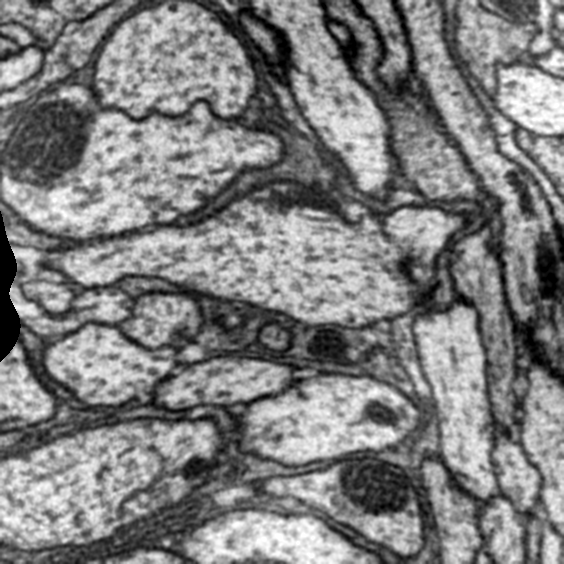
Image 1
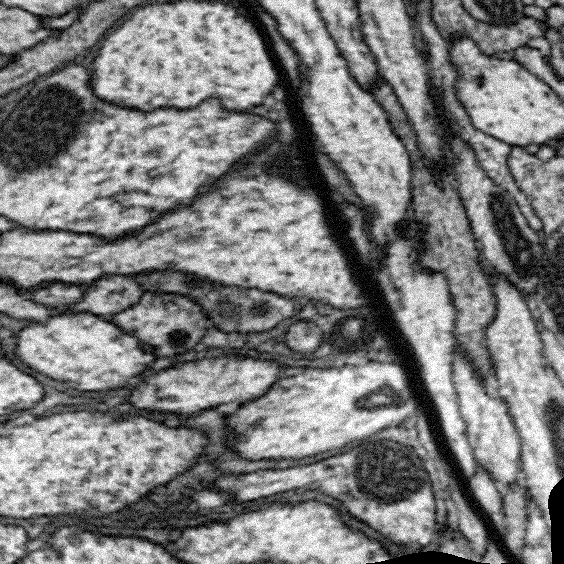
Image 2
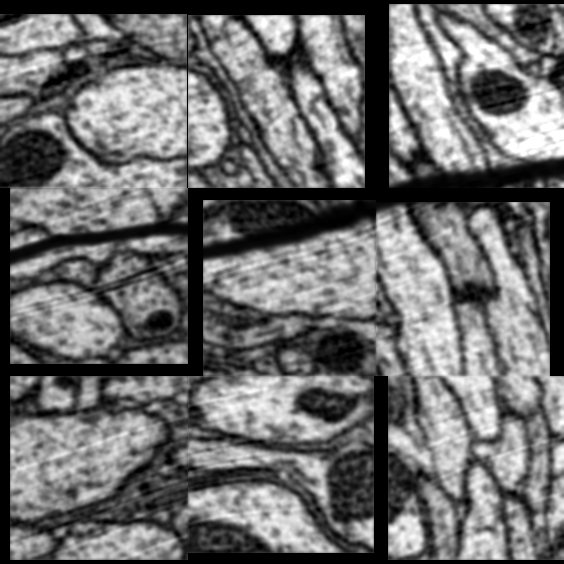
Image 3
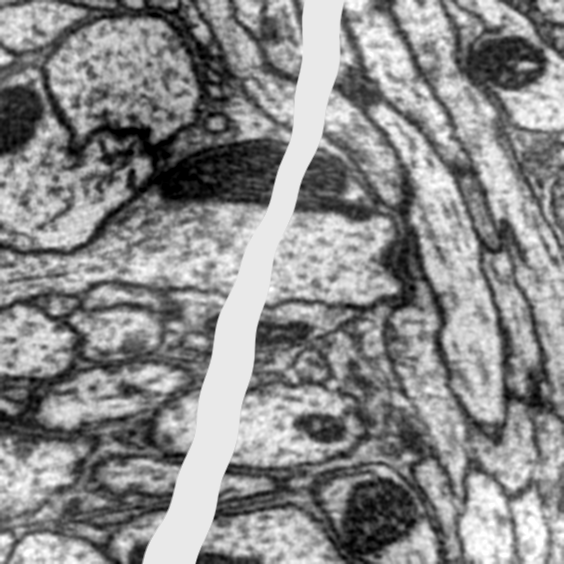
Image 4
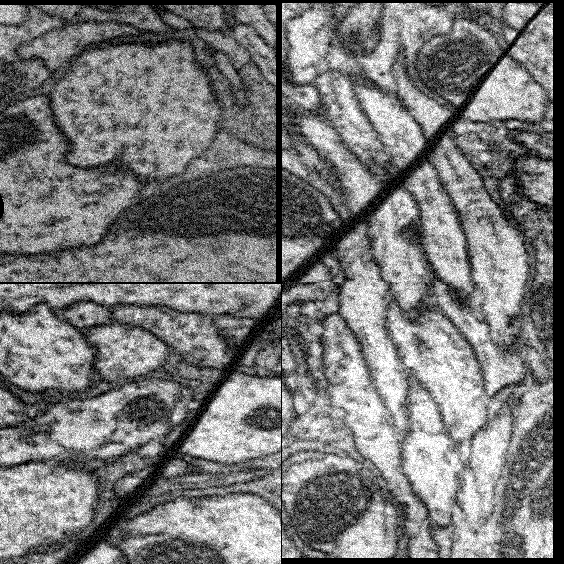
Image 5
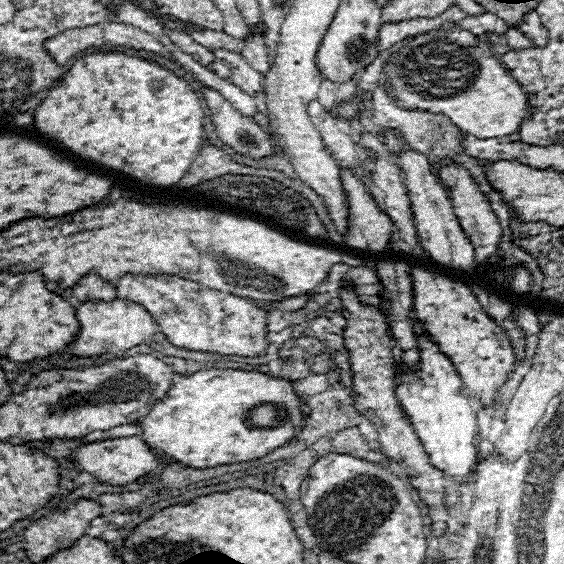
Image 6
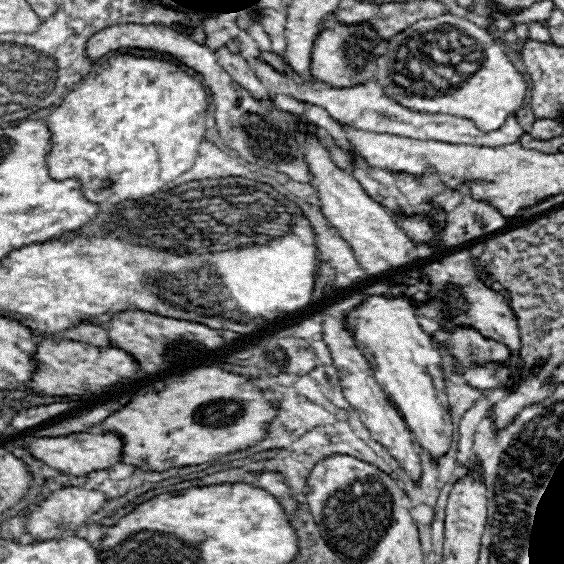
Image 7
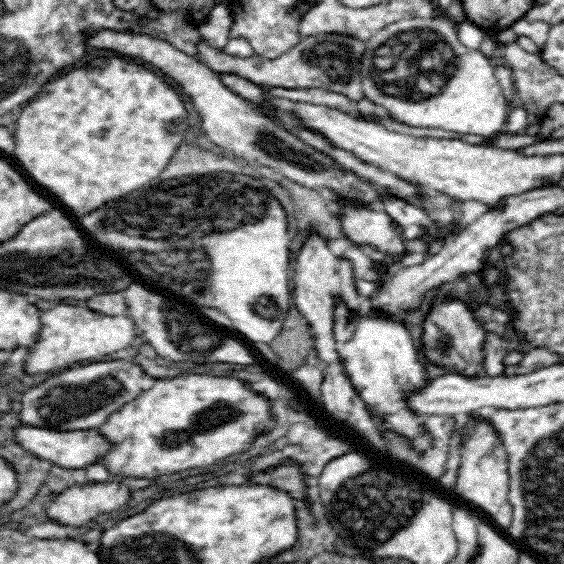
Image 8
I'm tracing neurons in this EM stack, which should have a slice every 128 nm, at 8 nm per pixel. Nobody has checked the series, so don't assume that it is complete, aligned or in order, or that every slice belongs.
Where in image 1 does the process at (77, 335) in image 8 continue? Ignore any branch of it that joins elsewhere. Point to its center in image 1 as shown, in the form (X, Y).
(162, 320)

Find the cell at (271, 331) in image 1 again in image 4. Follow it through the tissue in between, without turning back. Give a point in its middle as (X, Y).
(310, 366)

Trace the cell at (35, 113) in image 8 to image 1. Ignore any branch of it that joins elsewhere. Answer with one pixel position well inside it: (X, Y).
(167, 55)

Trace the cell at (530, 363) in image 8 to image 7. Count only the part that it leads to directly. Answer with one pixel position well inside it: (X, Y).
(467, 344)

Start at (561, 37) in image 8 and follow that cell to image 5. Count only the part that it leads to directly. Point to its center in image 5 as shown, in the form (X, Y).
(522, 16)

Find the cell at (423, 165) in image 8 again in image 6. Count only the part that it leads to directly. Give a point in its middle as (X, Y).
(562, 200)

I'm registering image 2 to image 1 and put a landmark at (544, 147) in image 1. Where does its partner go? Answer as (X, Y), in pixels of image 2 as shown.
(524, 166)

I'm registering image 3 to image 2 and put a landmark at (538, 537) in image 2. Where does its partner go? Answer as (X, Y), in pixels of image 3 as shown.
(562, 508)

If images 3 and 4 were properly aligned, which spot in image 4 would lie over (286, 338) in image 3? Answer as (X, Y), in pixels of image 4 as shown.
(301, 334)

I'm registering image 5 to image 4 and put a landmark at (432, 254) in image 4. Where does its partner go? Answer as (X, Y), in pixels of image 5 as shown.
(382, 244)

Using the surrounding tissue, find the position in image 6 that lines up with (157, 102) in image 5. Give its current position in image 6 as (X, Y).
(153, 110)

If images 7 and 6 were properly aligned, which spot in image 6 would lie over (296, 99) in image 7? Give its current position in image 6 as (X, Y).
(286, 107)

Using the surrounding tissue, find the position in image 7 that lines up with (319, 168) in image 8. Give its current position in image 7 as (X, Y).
(327, 180)

